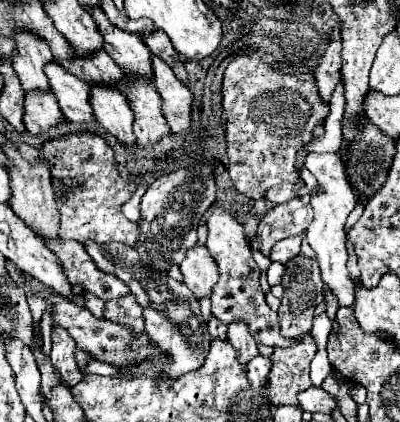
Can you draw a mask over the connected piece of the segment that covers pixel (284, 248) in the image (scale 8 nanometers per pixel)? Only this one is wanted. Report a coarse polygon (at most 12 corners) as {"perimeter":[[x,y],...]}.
{"perimeter":[[300,236],[274,244],[272,262],[286,264],[300,250]]}

